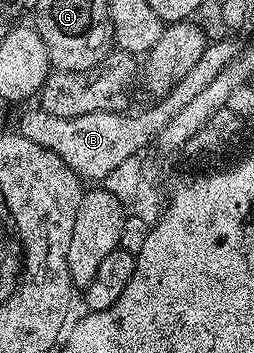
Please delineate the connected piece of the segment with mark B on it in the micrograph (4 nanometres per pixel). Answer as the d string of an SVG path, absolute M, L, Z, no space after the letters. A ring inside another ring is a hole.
M235 38L208 41L205 45L205 52L199 58L194 69L187 73L186 77L178 81L163 98L157 98L145 111L140 111L137 115L122 111L107 111L106 113L82 113L82 117L54 117L50 113L39 109L24 111L20 115L19 134L24 135L30 141L58 153L70 169L79 175L81 180L97 179L103 181L108 174L113 172L118 165L127 159L139 156L140 150L147 143L151 144L156 135L166 125L170 125L170 117L175 117L178 109L191 101L197 93L202 93L230 61L234 61L238 54Z

